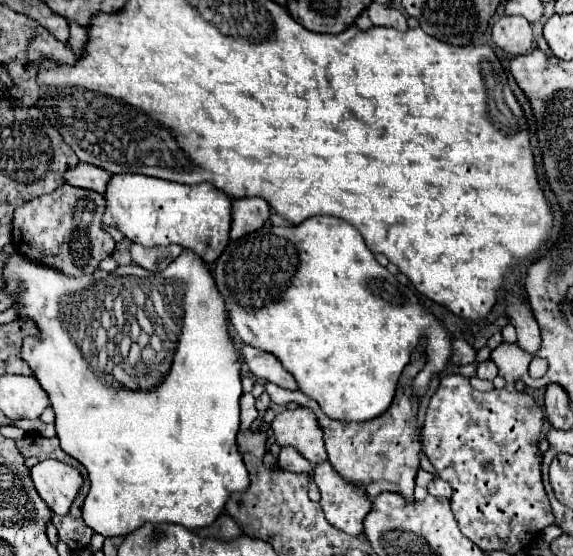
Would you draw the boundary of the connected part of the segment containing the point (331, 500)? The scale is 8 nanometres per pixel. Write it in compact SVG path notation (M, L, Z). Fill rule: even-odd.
M330 462L315 466L314 481L321 494L319 504L328 522L346 534L362 534L364 518L372 508L366 492L344 482Z

